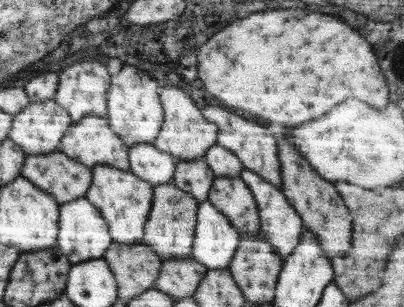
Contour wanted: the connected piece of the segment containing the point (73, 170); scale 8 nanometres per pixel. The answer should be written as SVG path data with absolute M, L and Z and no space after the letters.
M60 148L50 154L34 154L34 156L28 154L22 175L34 186L50 194L61 207L85 197L94 180L94 172L89 166L84 166L74 158L68 158Z

